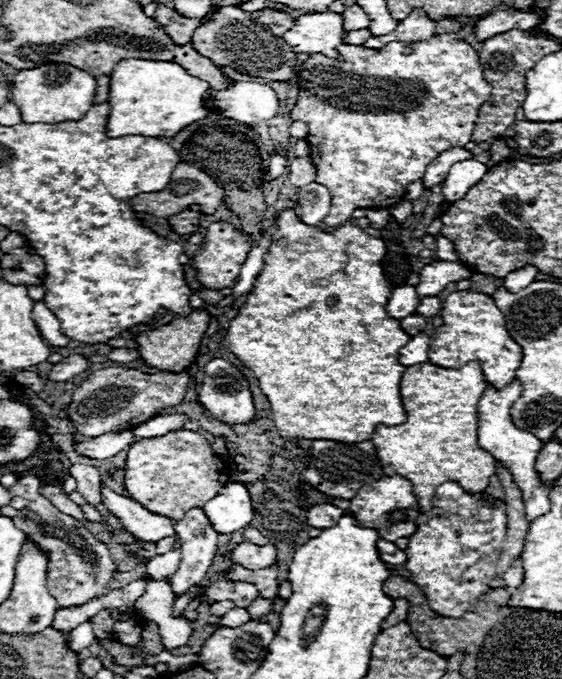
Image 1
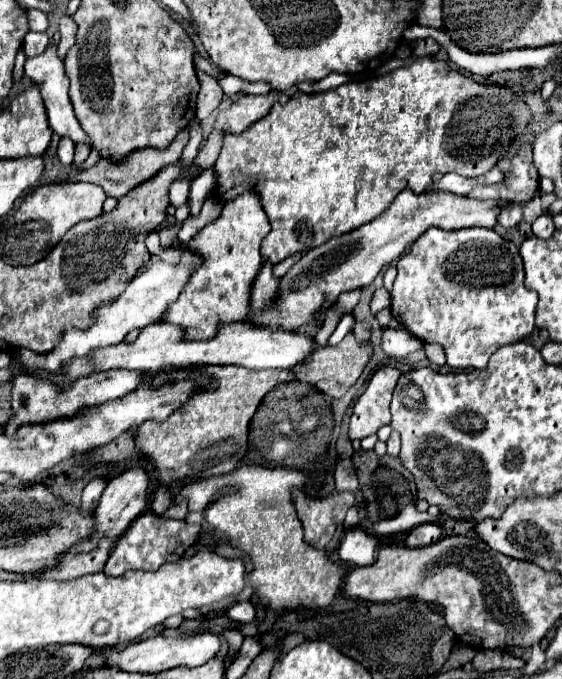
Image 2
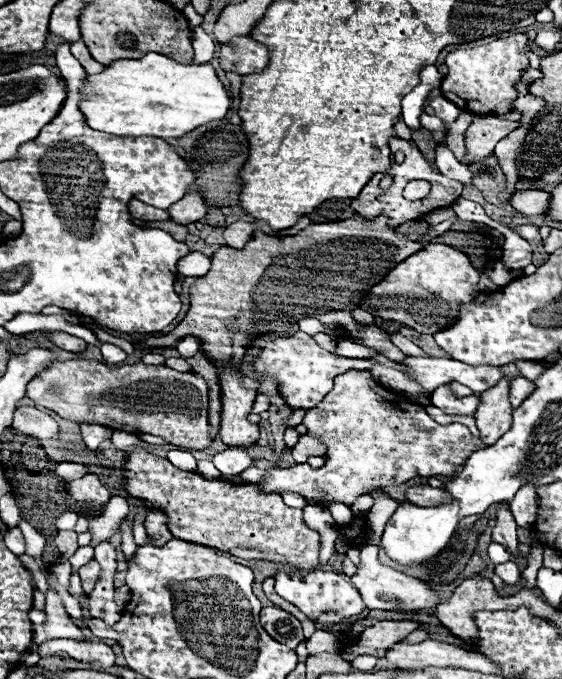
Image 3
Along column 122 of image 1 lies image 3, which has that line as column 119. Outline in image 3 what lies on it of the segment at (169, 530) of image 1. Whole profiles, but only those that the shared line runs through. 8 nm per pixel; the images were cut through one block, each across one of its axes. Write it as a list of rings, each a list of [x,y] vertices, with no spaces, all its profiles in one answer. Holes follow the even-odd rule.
[[[112,496],[102,514],[90,518],[90,534],[92,534],[90,546],[94,548],[96,544],[110,540],[120,530],[120,524],[128,514],[130,514],[128,502],[122,496]]]

